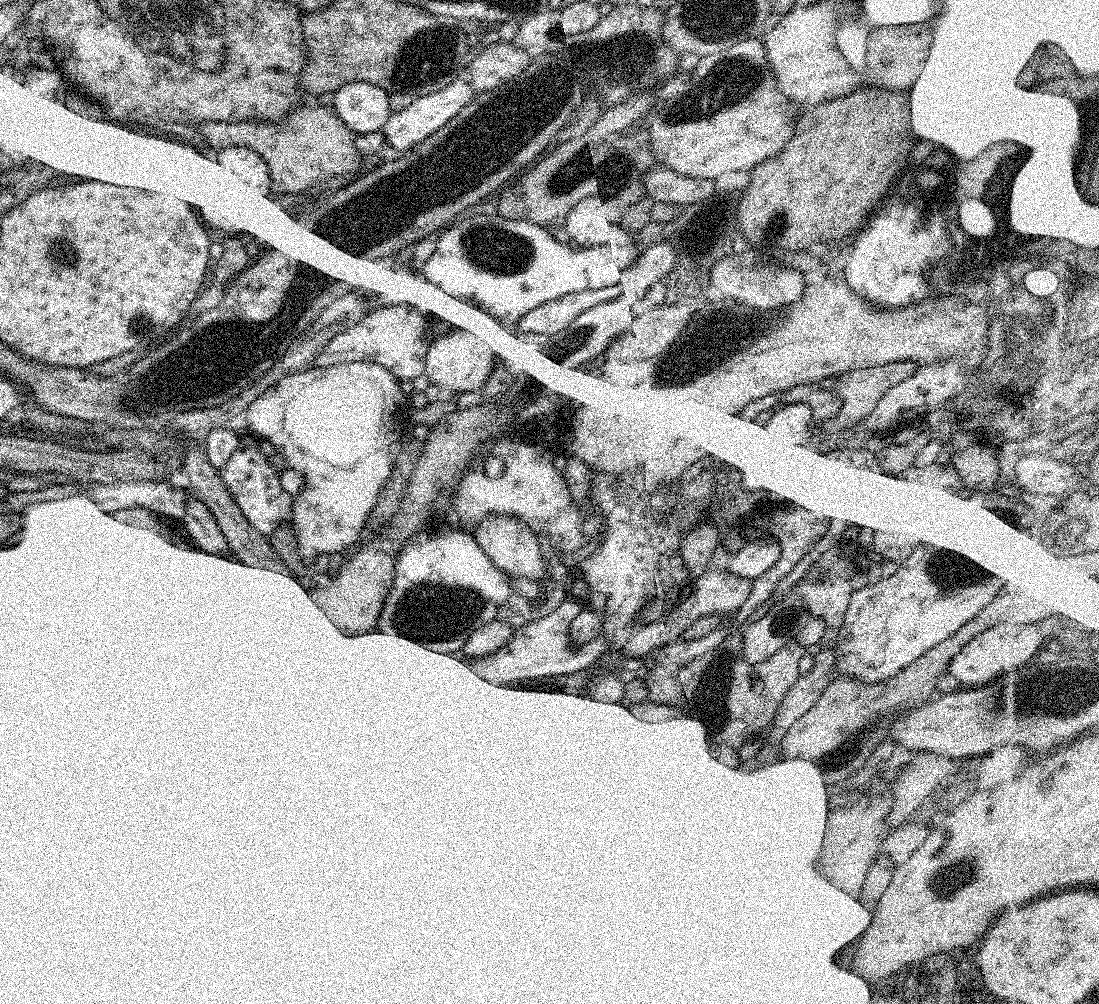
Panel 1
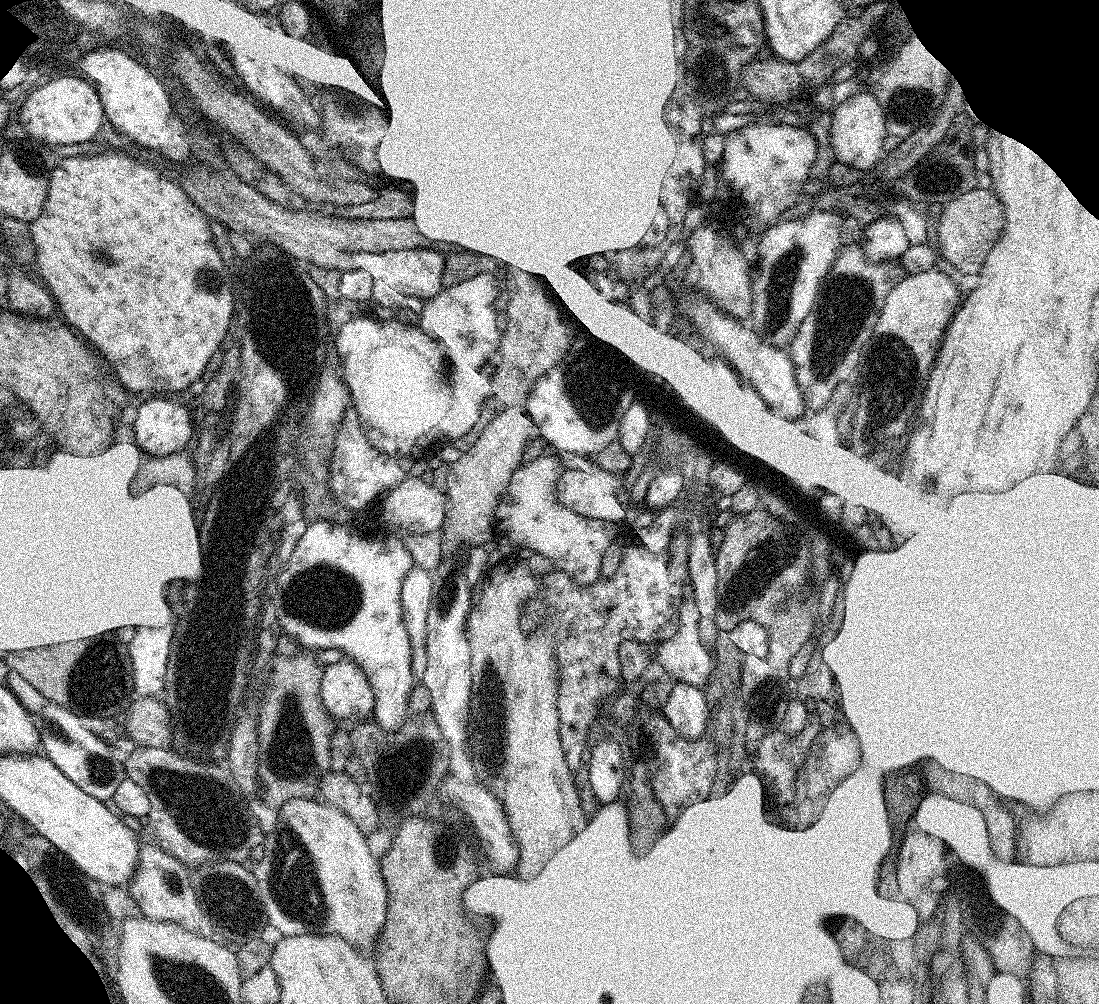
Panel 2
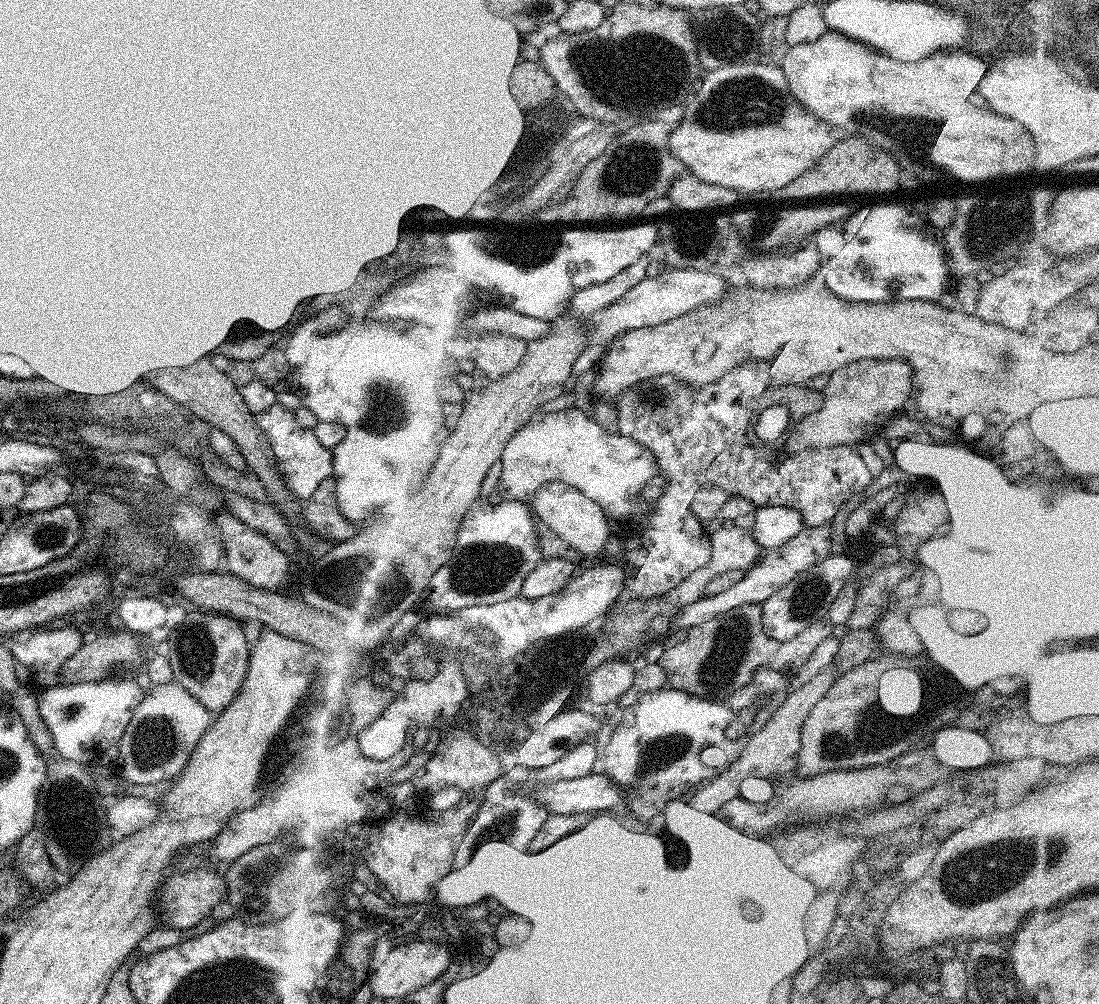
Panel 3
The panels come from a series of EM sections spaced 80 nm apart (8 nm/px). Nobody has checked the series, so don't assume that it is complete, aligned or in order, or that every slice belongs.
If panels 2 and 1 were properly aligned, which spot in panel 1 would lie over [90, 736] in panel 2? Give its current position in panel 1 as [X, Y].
[486, 13]

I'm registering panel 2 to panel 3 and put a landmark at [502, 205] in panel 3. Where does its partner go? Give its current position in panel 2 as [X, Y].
[249, 645]

